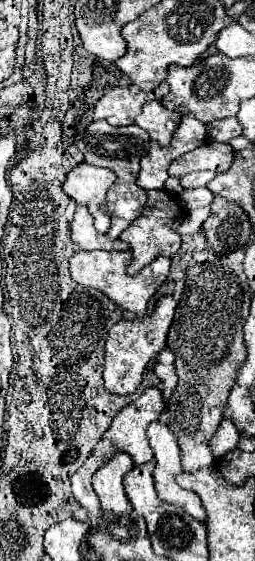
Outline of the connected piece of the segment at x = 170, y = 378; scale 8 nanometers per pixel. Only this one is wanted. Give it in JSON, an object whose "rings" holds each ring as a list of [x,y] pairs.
{"rings":[[[156,363],[154,367],[154,373],[160,377],[160,381],[164,383],[164,395],[170,395],[176,387],[176,373],[174,373],[174,363],[168,363],[168,365],[162,365],[162,363]]]}

